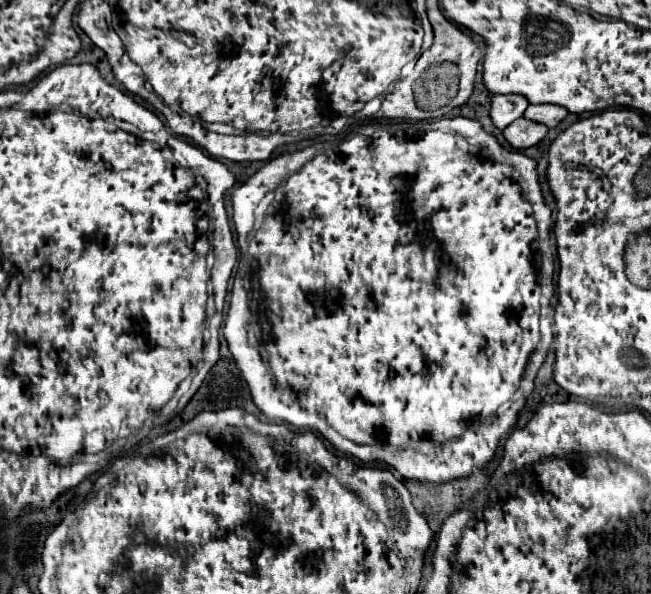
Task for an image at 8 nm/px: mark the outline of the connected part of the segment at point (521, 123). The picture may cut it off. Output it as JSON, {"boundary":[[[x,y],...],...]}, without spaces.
{"boundary":[[[518,118],[508,128],[504,128],[502,134],[514,150],[526,150],[526,148],[538,144],[548,134],[548,128],[544,128],[542,124],[532,124],[530,120]]]}

